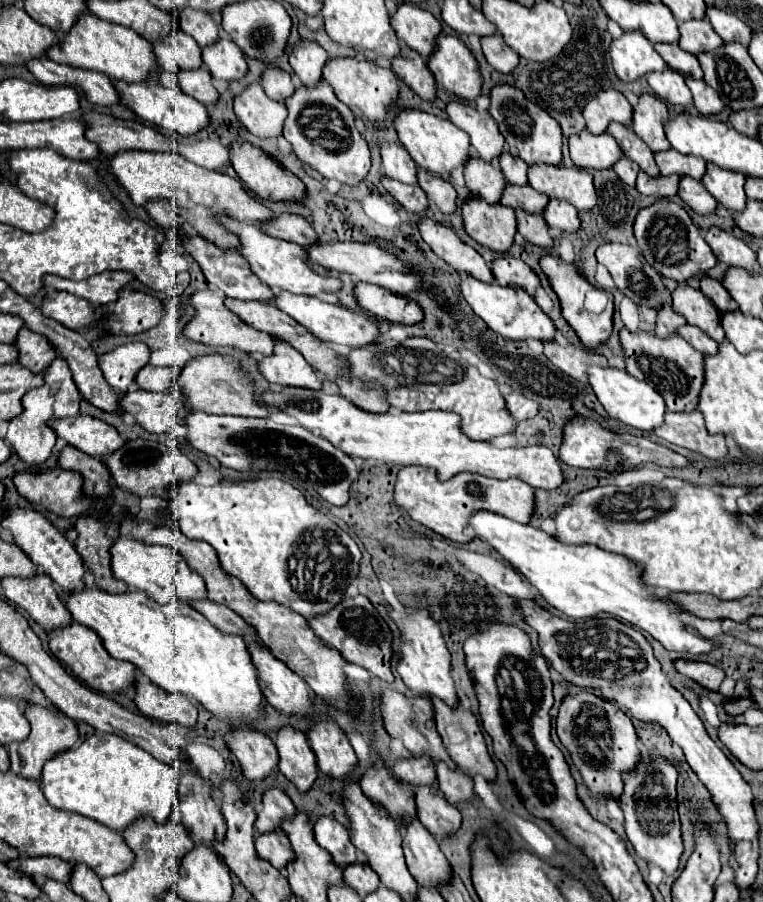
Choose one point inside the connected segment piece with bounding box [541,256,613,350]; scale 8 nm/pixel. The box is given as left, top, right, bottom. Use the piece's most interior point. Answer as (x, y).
(593, 330)

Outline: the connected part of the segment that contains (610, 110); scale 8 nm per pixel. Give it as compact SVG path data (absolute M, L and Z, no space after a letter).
M605 90L587 104L583 110L587 128L591 134L607 132L611 122L619 122L623 126L631 126L633 122L633 108L629 100L617 90Z

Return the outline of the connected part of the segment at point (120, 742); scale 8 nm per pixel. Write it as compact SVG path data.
M107 734L103 742L99 742L95 736L91 736L85 742L81 742L79 746L69 748L67 752L51 758L51 762L45 764L41 788L43 788L47 802L53 808L87 816L115 832L123 832L139 818L149 816L157 824L165 824L171 818L171 812L179 804L179 770L171 764L155 760L149 752L131 744L129 740L123 740L121 736Z

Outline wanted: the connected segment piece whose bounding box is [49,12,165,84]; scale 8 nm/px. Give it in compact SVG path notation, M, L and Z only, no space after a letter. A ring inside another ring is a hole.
M91 12L79 18L79 22L71 28L71 32L63 36L63 48L53 48L49 58L65 66L101 72L107 74L111 80L123 80L127 84L135 82L145 84L153 76L163 76L165 72L153 54L153 46L147 40L143 40L143 36L131 32L131 28L119 28L119 24L107 24L97 16L91 16Z

